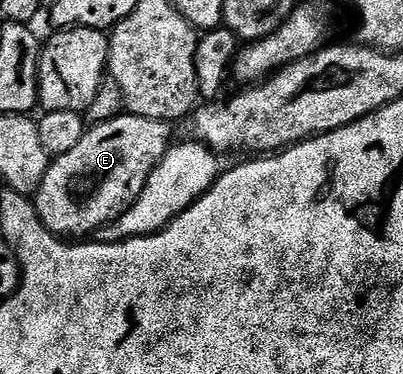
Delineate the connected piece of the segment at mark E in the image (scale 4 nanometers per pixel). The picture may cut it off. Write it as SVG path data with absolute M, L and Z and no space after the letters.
M125 113L117 119L85 130L78 146L70 149L70 153L55 156L49 162L46 177L42 177L42 185L34 196L42 225L46 225L46 229L57 237L88 237L91 231L99 232L121 219L134 205L134 201L138 201L142 189L146 189L150 173L162 161L169 147L173 146L172 127L171 122L163 119L147 119Z

